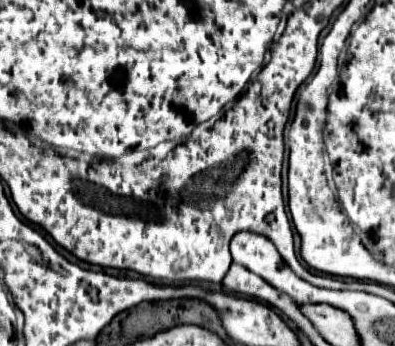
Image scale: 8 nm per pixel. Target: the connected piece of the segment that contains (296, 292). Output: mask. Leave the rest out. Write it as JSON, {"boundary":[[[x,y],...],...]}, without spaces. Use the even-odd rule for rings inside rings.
{"boundary":[[[236,233],[232,243],[230,243],[230,253],[232,253],[232,261],[246,267],[248,271],[260,275],[266,283],[270,283],[272,287],[276,287],[278,291],[284,291],[286,295],[290,295],[296,303],[328,303],[332,307],[342,309],[342,291],[330,291],[330,289],[320,289],[314,287],[310,283],[306,283],[304,279],[296,277],[292,273],[292,269],[282,261],[280,253],[276,251],[276,247],[270,243],[270,239],[266,239],[264,235],[256,235],[256,233]]]}

